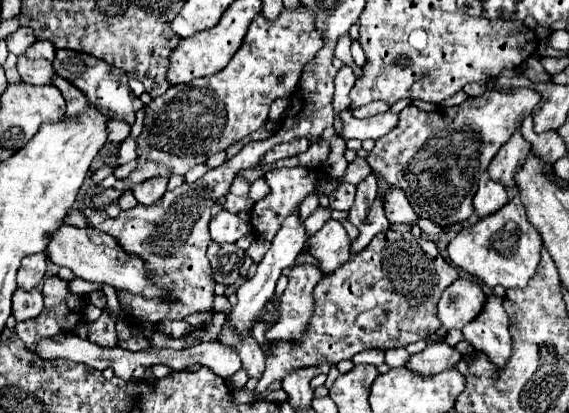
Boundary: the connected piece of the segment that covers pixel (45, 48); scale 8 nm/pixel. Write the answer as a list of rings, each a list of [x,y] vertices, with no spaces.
[[[35,42],[27,52],[25,52],[27,58],[45,58],[49,62],[53,62],[55,58],[55,46],[51,42]]]

